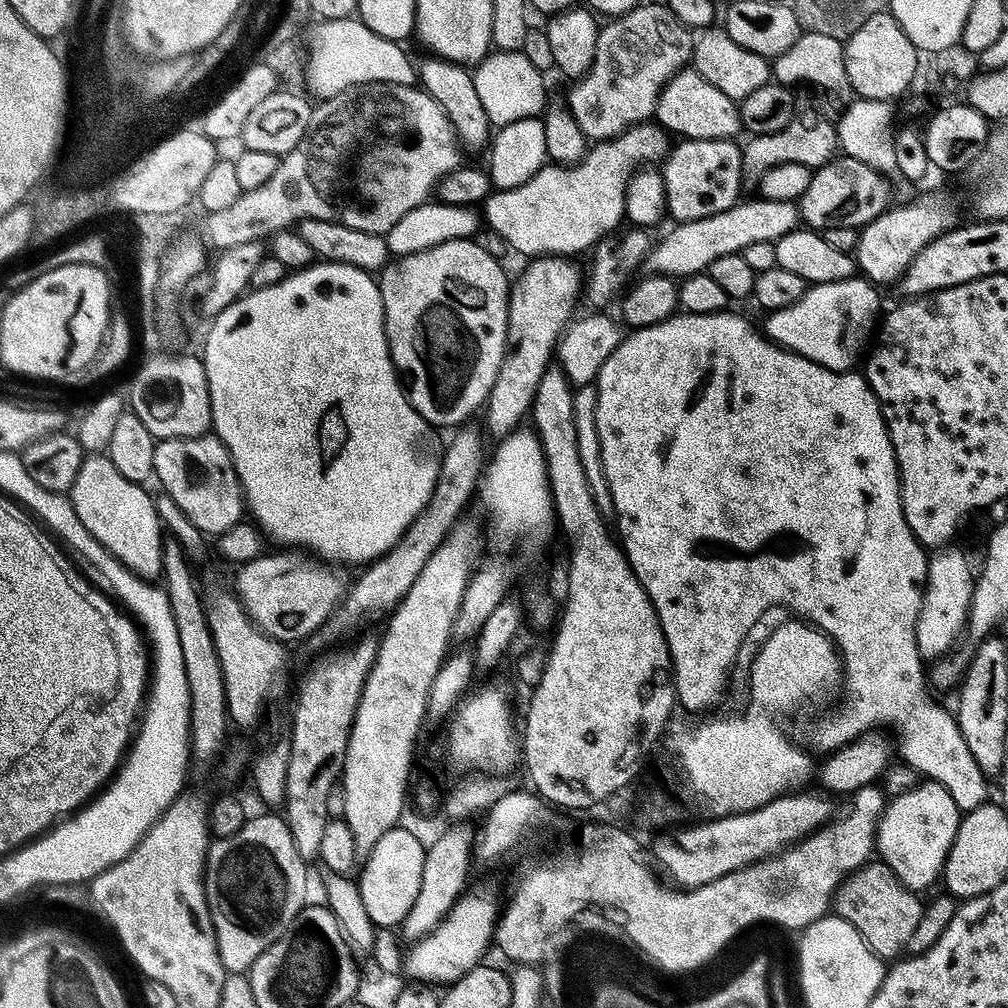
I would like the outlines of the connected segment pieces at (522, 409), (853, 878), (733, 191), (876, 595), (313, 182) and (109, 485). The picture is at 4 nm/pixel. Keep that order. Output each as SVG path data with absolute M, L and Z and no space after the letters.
M538 256L527 261L528 264L520 272L520 277L513 279L510 284L510 291L508 294L508 348L504 351L504 361L502 366L498 370L498 378L494 378L494 386L490 390L486 401L486 412L488 408L488 432L489 437L496 436L495 438L503 438L508 436L512 432L515 432L517 428L521 427L522 421L520 420L529 415L532 410L532 403L534 398L538 394L538 382L542 382L542 374L546 374L546 370L553 363L554 353L557 351L557 344L560 343L561 337L564 334L565 329L568 327L570 321L573 319L574 314L572 311L576 308L576 299L581 299L582 296L582 272L572 265L571 259L562 256Z
M876 858L871 862L863 864L857 872L852 872L846 877L839 886L836 887L834 897L834 912L846 922L850 922L850 926L854 926L854 930L858 930L858 934L862 934L862 938L870 946L872 956L892 962L897 959L905 951L907 943L914 935L917 929L919 919L922 918L925 905L920 902L921 897L913 892L911 888L907 888L899 878L894 874L894 870L890 870L890 866L883 860Z
M687 138L679 141L680 145L673 147L662 160L662 175L664 189L666 190L666 209L673 221L701 220L733 208L741 199L740 183L746 180L744 175L744 154L741 145L735 139L731 140L690 140Z
M725 310L723 312L711 312L710 314L694 314L693 312L684 312L666 318L662 322L658 322L654 326L646 326L645 328L637 328L629 331L623 337L623 340L617 349L614 350L605 364L602 366L600 373L595 378L594 387L596 389L594 417L598 432L598 442L601 444L601 462L604 467L606 482L609 483L610 494L613 495L614 502L614 523L616 522L615 531L618 533L619 543L622 545L625 556L628 557L628 565L632 567L632 572L638 578L638 582L646 590L646 594L650 598L650 602L654 606L654 610L660 619L660 625L664 631L664 637L668 643L668 649L672 655L672 675L676 686L676 698L679 707L685 708L688 712L700 712L696 714L704 714L712 708L724 696L724 687L728 684L728 675L732 672L732 663L736 660L736 655L740 652L740 647L744 644L744 639L748 636L748 631L763 618L764 612L771 610L775 604L785 604L788 608L793 608L797 617L803 618L805 621L811 622L821 632L827 634L829 640L836 645L842 661L842 695L839 697L840 709L832 712L829 716L824 716L812 729L809 730L808 736L812 739L812 744L816 748L828 748L824 750L835 750L844 747L852 740L856 740L859 736L864 736L873 730L888 730L891 726L896 731L896 736L900 739L900 748L898 744L898 756L903 763L909 764L913 770L921 777L927 778L931 783L941 784L943 788L950 794L950 798L954 798L954 802L959 806L961 813L969 812L971 808L976 808L979 804L985 803L989 799L988 784L984 771L978 766L978 762L974 762L974 754L970 754L970 746L966 746L966 738L962 738L962 730L956 724L956 717L951 711L948 712L931 696L929 681L926 679L926 664L918 650L918 642L916 641L916 623L920 617L920 607L924 601L924 586L928 582L928 561L924 545L916 540L916 535L910 530L910 526L904 517L904 503L900 500L900 467L896 465L896 455L894 454L894 446L892 439L888 433L888 424L884 420L884 410L879 398L874 394L872 387L868 385L867 379L863 375L860 376L856 370L847 372L835 372L832 369L823 368L822 365L815 364L810 358L800 356L796 352L788 351L788 349L776 344L775 341L769 339L759 327L757 329L744 316L739 316L733 310Z
M389 83L366 84L363 87L353 88L351 91L342 92L336 97L331 97L329 100L319 101L319 103L313 107L310 126L306 130L302 142L298 142L298 146L294 146L294 150L290 150L285 154L280 161L278 170L274 170L274 175L270 178L270 182L258 186L258 190L250 190L249 192L241 191L237 201L232 203L231 206L226 206L226 210L207 213L207 215L203 217L205 220L204 225L200 228L201 237L199 236L199 239L203 241L209 249L216 248L215 250L223 250L225 248L233 248L234 246L242 246L242 242L260 242L265 238L271 238L275 236L277 232L291 229L301 220L325 219L325 217L344 224L347 227L353 227L354 230L384 236L404 214L409 213L410 210L424 203L433 195L434 189L439 185L440 179L443 178L443 176L450 174L455 168L461 167L462 160L460 160L460 152L462 153L462 145L456 138L456 131L450 122L450 118L442 110L442 106L438 106L436 99L433 98L429 92L425 92L423 87L394 85Z
M88 454L82 462L82 470L78 470L78 478L74 478L70 499L82 526L98 538L104 549L125 564L133 577L145 576L152 580L159 572L161 575L166 555L160 549L162 520L146 489L144 484L135 484L130 482L130 478L118 474L118 466L110 462L107 454Z

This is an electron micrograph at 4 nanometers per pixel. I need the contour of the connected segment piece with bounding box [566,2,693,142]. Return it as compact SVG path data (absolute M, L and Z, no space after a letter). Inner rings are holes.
M639 3L635 8L615 17L597 31L592 64L573 84L567 107L582 133L594 142L612 139L636 124L649 121L656 110L656 100L664 84L685 67L692 56L691 37L683 38L682 26L667 3ZM612 80L624 80L620 92L604 92L604 84L612 88Z

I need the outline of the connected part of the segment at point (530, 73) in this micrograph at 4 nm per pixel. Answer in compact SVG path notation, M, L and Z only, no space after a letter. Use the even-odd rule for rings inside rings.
M493 51L473 71L475 90L491 125L502 127L520 119L537 117L546 106L543 73L522 51Z

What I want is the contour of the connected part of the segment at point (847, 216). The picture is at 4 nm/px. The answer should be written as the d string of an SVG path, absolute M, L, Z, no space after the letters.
M845 154L837 155L812 173L812 181L798 199L800 219L809 229L830 227L861 229L888 211L888 180L879 167L872 167Z

